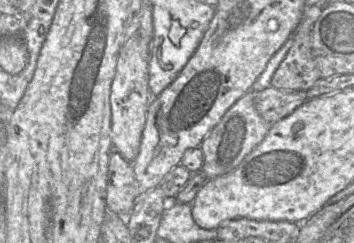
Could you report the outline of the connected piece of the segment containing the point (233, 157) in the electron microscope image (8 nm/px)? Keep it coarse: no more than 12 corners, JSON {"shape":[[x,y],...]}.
{"shape":[[238,99],[199,146],[208,179],[228,174],[273,125]]}

